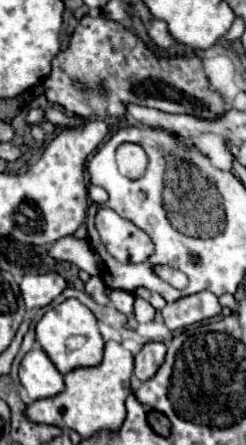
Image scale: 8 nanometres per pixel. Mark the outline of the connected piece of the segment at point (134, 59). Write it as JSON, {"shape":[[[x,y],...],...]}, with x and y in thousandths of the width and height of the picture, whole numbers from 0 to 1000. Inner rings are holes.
{"shape":[[[419,36],[329,40],[272,112],[215,130],[215,157],[183,175],[175,193],[207,234],[240,234],[272,252],[346,270],[508,261],[516,234],[533,229],[703,256],[785,256],[809,265],[882,265],[915,252],[898,216],[850,202],[825,139],[809,130],[638,130],[541,72]],[[305,180],[346,198],[305,198]],[[402,189],[435,202],[427,220],[370,207],[370,198]]]}

